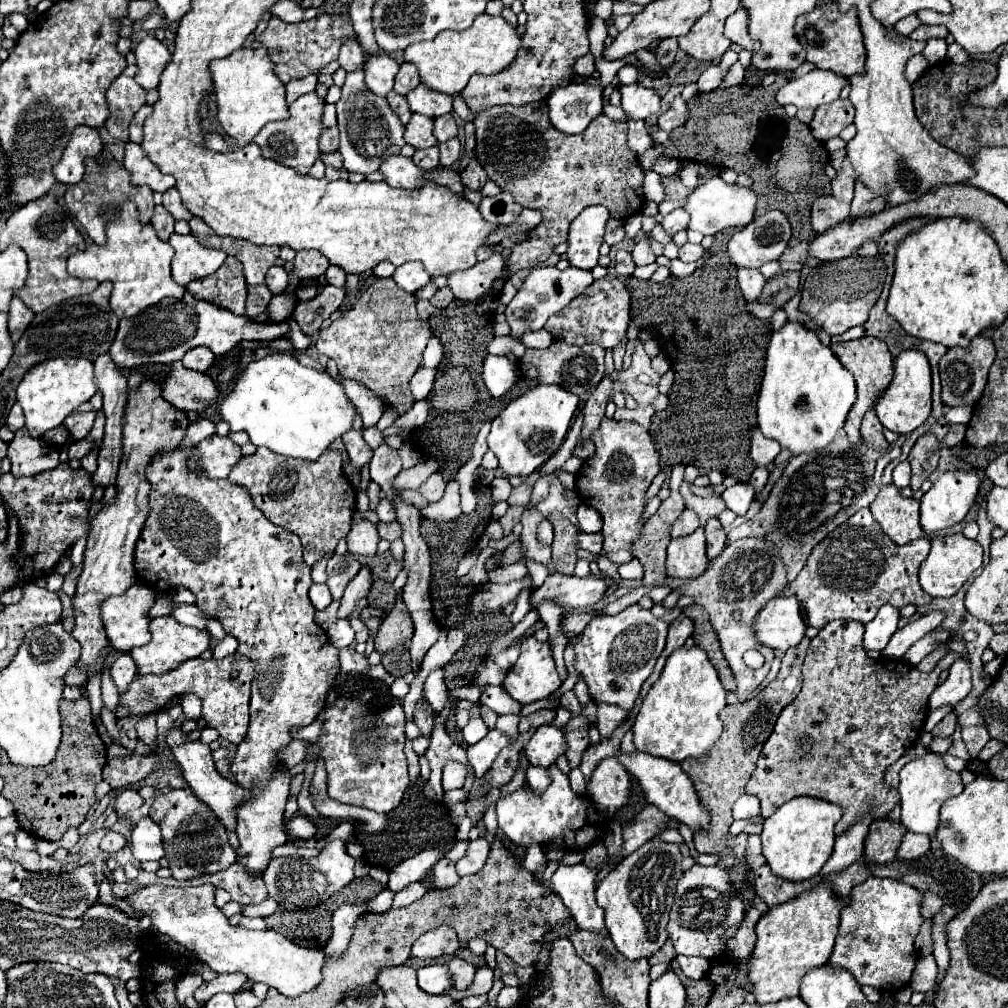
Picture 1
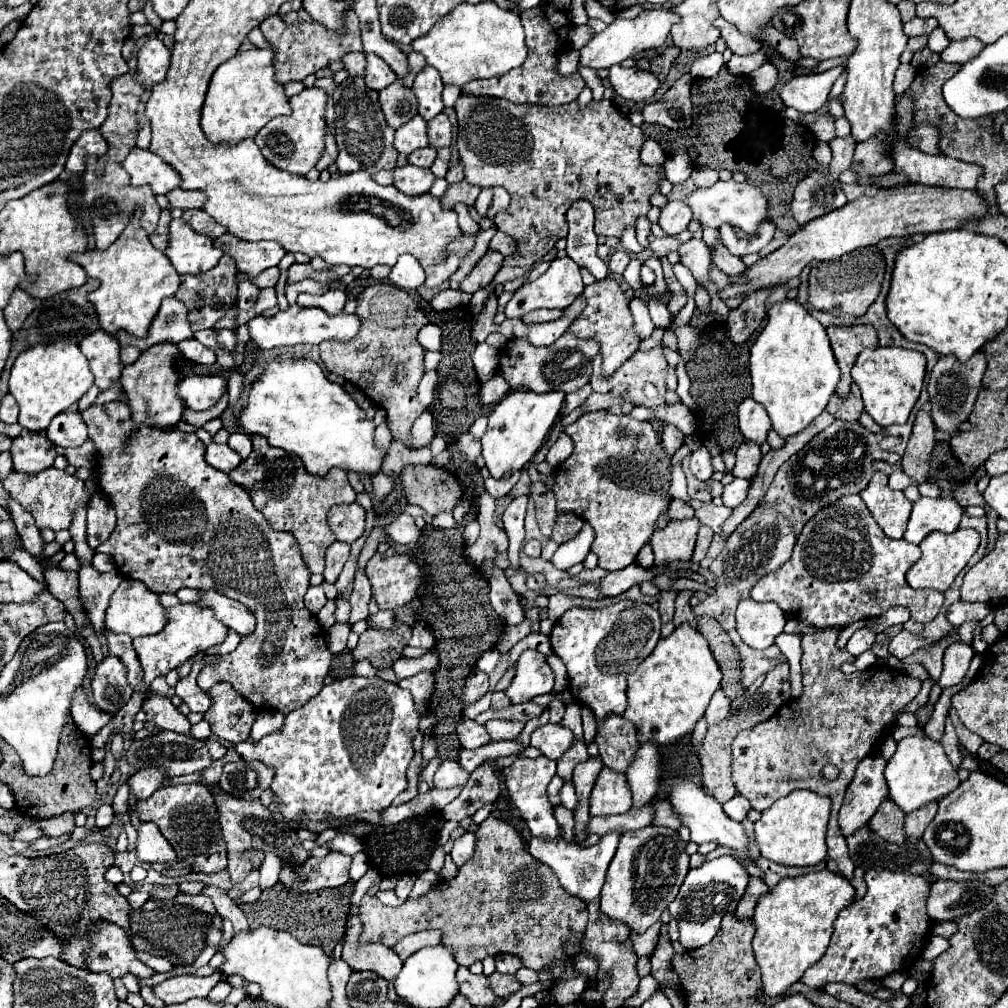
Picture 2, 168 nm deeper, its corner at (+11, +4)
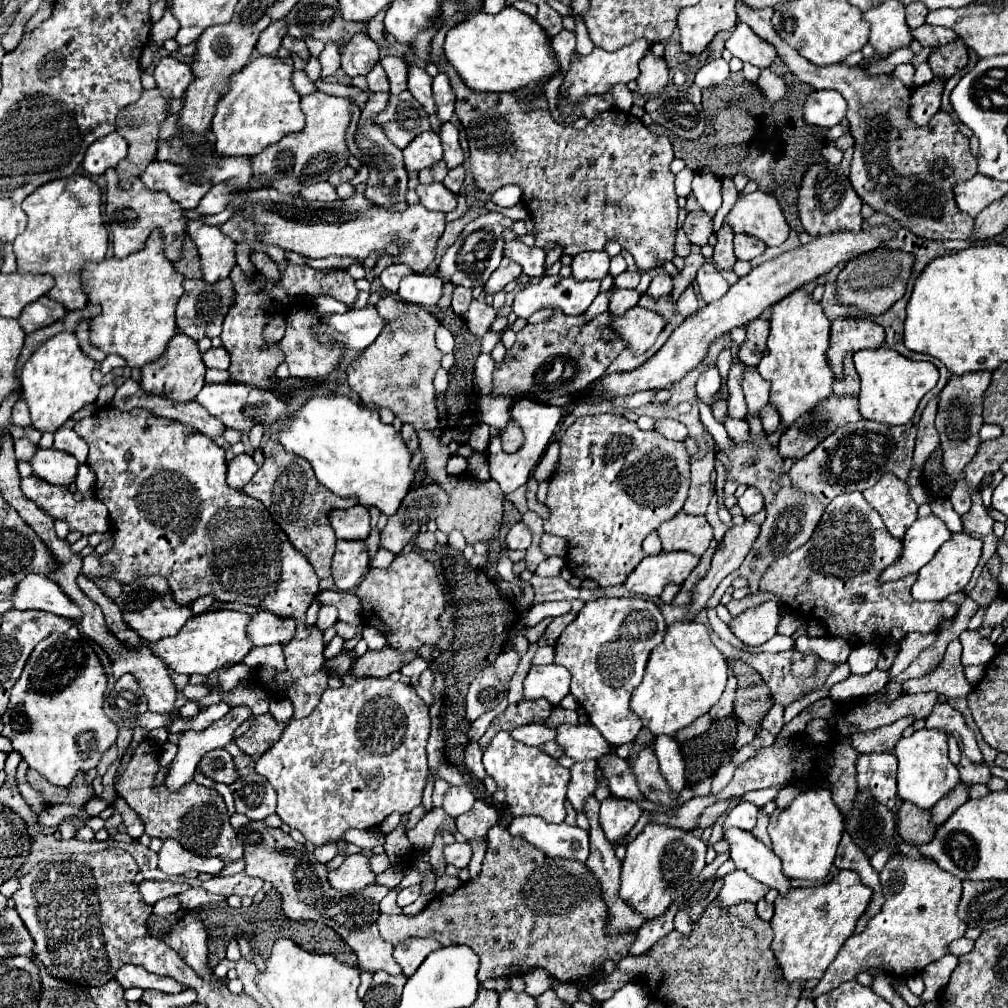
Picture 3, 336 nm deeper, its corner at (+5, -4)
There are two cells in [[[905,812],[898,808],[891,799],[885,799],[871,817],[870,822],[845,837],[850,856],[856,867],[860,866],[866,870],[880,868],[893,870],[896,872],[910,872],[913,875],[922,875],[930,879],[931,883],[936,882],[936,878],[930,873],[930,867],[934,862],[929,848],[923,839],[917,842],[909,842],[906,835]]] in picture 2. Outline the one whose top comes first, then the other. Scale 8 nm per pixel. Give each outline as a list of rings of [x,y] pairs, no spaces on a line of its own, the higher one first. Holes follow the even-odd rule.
[[[885,799],[868,824],[881,839],[892,842],[892,844],[901,845],[908,841],[904,829],[905,818],[905,812],[901,811],[901,808],[898,808],[893,800]]]
[[[868,823],[845,839],[856,867],[860,866],[866,870],[883,867],[883,869],[896,872],[910,872],[913,875],[925,876],[925,878],[930,879],[931,883],[936,882],[936,878],[930,873],[930,867],[934,860],[923,839],[919,839],[917,842],[906,841],[901,845],[892,844],[892,842],[887,842],[875,834]]]

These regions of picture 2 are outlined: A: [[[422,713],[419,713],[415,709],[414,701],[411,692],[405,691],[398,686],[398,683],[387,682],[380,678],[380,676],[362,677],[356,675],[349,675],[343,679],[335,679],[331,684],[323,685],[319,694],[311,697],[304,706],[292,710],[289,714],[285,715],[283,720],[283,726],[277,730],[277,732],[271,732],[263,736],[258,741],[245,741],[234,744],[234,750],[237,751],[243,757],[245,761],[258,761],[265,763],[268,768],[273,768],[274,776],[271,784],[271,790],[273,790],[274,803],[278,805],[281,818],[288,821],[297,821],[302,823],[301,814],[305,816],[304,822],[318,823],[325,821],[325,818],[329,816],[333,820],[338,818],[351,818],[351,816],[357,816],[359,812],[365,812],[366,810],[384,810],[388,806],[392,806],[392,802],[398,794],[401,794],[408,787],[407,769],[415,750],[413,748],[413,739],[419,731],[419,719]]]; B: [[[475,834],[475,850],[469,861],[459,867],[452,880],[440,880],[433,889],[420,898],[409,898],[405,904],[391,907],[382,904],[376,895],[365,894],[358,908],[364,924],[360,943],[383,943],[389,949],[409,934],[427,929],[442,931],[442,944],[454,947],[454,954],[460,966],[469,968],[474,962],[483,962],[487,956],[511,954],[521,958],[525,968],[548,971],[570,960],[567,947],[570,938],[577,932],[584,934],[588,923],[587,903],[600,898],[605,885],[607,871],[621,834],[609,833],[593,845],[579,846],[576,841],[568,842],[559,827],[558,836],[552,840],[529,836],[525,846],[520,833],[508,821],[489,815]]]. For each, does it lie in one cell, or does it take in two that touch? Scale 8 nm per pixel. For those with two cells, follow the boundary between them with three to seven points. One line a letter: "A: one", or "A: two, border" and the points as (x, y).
A: one
B: two, border (528, 846), (528, 851), (553, 872), (560, 885), (570, 895), (575, 895), (586, 903)

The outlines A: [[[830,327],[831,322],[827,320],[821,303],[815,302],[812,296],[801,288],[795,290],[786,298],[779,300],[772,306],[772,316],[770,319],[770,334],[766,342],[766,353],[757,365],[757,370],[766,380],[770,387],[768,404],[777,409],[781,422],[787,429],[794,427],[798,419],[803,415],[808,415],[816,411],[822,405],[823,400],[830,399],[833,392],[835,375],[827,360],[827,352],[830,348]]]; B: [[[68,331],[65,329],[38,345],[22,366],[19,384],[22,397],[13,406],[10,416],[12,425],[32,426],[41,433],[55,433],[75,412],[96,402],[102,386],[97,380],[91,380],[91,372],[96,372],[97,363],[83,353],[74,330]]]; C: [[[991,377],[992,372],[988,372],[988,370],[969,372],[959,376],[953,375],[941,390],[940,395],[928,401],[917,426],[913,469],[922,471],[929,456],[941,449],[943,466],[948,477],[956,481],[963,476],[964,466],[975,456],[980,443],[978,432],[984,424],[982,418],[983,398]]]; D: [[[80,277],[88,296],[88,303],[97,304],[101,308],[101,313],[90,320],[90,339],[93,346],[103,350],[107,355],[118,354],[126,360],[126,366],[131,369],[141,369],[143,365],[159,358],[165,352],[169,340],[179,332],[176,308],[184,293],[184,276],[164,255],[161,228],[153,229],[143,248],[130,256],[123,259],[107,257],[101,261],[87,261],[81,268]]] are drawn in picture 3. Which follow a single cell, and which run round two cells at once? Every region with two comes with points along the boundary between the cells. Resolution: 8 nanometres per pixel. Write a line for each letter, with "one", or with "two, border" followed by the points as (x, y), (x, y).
A: one
B: two, border (22, 397), (28, 408), (32, 425)
C: two, border (938, 397), (933, 422), (939, 436), (939, 448)
D: one

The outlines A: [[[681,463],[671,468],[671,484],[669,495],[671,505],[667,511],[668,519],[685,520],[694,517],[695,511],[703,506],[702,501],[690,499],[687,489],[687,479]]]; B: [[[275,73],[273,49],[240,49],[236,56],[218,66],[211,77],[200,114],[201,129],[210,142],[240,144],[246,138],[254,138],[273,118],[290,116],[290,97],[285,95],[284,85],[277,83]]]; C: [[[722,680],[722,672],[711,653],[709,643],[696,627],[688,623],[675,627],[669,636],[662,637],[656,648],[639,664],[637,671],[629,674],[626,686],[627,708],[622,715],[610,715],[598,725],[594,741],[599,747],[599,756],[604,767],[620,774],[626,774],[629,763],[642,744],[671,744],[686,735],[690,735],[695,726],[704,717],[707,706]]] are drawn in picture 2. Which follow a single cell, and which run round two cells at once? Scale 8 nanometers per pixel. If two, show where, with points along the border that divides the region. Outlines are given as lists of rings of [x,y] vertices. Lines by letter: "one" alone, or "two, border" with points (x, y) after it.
A: two, border (672, 500), (676, 498), (687, 501), (695, 510)
B: one
C: two, border (621, 715), (636, 728), (636, 737), (641, 745)

